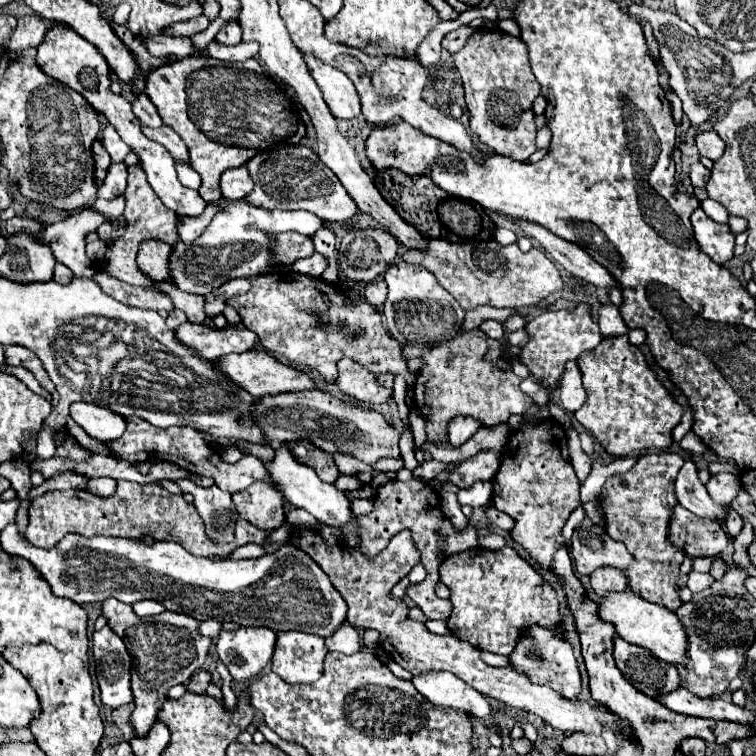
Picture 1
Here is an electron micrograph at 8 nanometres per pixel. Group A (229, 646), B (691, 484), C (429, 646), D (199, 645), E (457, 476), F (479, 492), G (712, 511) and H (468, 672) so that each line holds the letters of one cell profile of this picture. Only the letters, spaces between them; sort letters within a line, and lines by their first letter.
A
B G
C H
D
E
F

